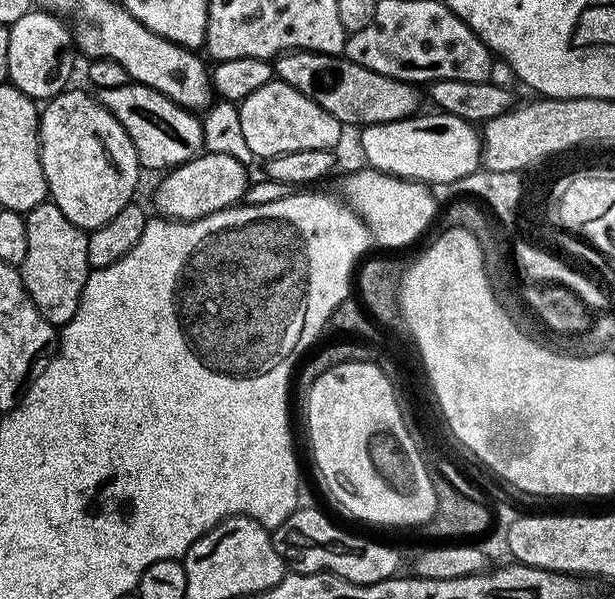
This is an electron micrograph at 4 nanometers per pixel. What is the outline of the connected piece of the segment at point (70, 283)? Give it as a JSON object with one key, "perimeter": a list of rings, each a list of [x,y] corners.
{"perimeter":[[[52,202],[25,213],[28,230],[28,254],[20,265],[22,281],[34,305],[55,326],[65,326],[76,314],[82,291],[91,274],[88,262],[88,232],[78,228]]]}

